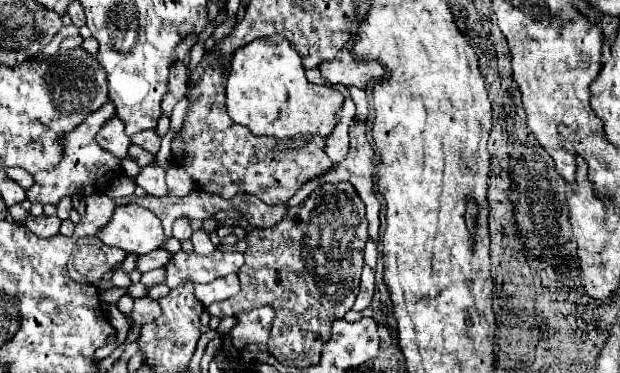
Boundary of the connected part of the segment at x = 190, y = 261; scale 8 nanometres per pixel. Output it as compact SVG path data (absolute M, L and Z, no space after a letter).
M216 249L210 255L180 251L172 257L172 261L166 267L166 285L170 289L176 289L176 287L184 285L186 281L190 281L190 283L210 283L218 277L226 277L230 273L236 273L242 265L244 265L244 255L238 253L238 251L220 251L220 249Z

